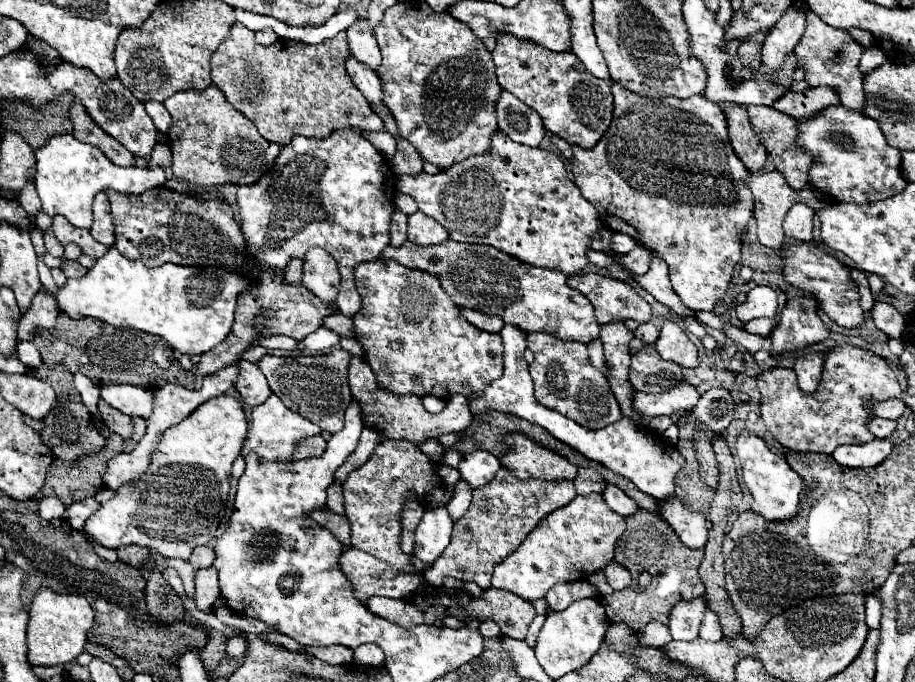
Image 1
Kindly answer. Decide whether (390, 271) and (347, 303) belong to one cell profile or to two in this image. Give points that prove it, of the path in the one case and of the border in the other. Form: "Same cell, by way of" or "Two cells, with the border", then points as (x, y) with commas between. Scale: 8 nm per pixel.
Two cells, with the border (353, 317), (362, 309), (363, 304), (362, 297), (355, 285), (355, 267), (362, 262), (374, 261), (380, 257)

